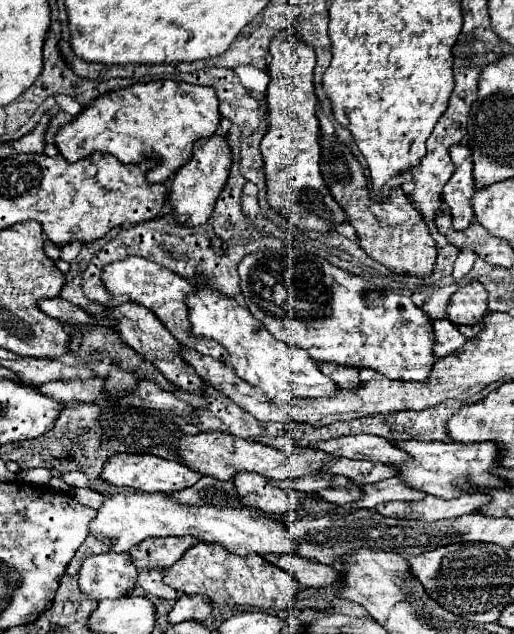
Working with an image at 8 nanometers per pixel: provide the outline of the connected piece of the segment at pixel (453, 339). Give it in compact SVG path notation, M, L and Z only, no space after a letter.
M437 319L437 321L431 321L431 325L433 325L433 333L435 333L433 355L437 355L437 357L449 355L451 351L459 349L459 347L467 341L467 337L459 333L457 325L447 323L447 319Z

